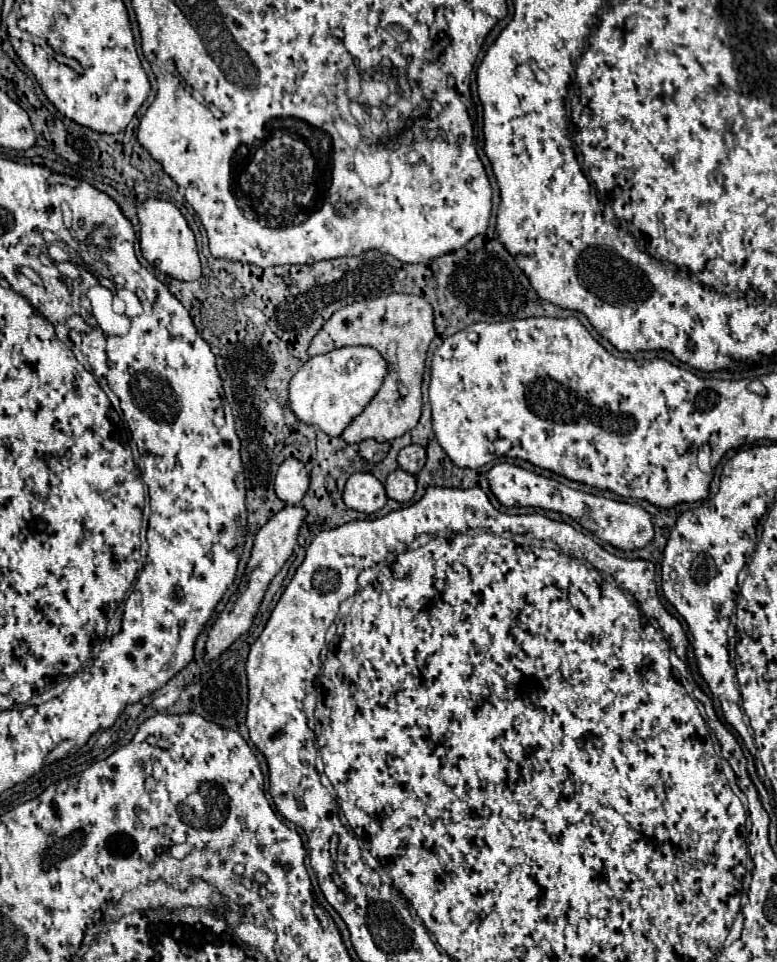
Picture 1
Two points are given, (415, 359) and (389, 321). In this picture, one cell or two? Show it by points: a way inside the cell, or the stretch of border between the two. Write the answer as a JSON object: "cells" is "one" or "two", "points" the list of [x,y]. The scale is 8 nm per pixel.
{"cells":"one","points":[[401,337]]}

